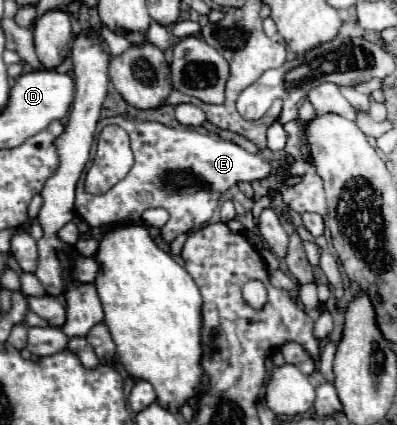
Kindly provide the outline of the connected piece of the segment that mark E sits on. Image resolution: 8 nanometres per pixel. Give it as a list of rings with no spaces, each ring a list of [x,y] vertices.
[[[122,116],[104,118],[97,124],[100,133],[106,124],[116,124],[124,128],[130,136],[130,146],[134,152],[134,166],[124,180],[112,186],[104,194],[88,194],[84,190],[85,175],[96,155],[97,136],[90,152],[89,162],[76,186],[76,214],[84,218],[90,226],[106,226],[116,222],[138,222],[142,212],[148,208],[164,208],[170,212],[170,220],[162,228],[162,236],[172,242],[178,234],[194,232],[202,228],[214,214],[220,194],[238,182],[264,180],[280,168],[290,168],[294,158],[290,154],[278,160],[264,160],[258,154],[250,154],[234,142],[222,140],[214,133],[200,133],[196,129],[180,129],[164,126],[160,122],[126,120]]]

